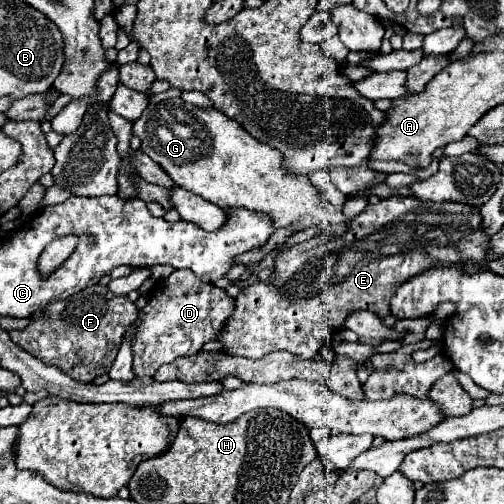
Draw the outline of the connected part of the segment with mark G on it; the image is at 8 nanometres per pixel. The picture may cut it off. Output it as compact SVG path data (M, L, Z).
M170 98L154 106L148 104L146 112L142 112L138 122L134 122L134 134L142 140L142 152L146 152L154 162L158 162L178 186L202 196L204 200L220 208L244 206L250 210L258 210L272 216L276 228L294 226L294 232L318 224L324 228L326 236L336 238L346 230L342 206L324 204L320 192L314 188L308 176L296 176L282 166L282 154L276 148L254 140L236 120L214 108L200 108L182 102L180 98Z

